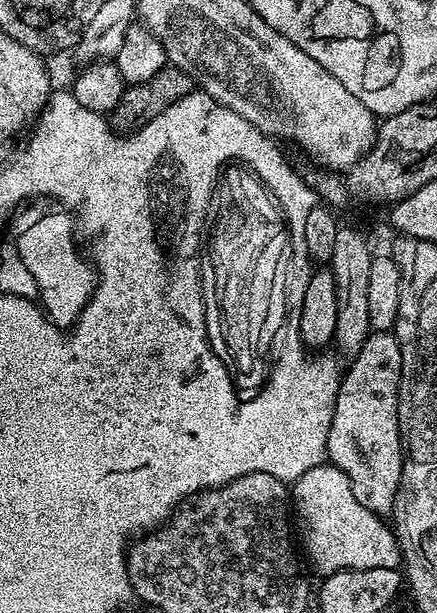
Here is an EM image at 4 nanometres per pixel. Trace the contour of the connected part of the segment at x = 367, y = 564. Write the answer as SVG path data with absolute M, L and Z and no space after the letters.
M324 462L313 466L313 470L305 470L290 485L289 499L302 551L324 577L345 570L400 567L401 553L392 525L388 521L386 524L380 513L370 512L353 498L349 478L334 464Z

